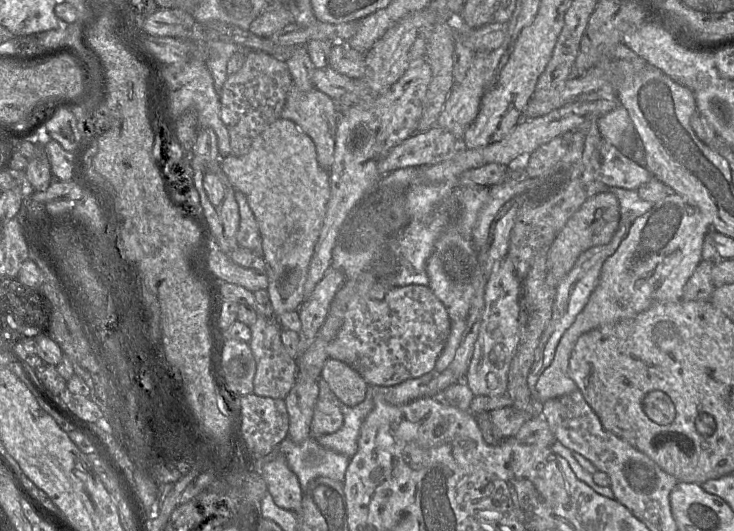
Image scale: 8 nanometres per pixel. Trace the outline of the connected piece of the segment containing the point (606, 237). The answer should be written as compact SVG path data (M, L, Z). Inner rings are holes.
M601 192L582 204L566 222L548 249L548 283L557 286L574 266L578 257L587 249L608 243L619 224L620 207L617 197L609 192Z

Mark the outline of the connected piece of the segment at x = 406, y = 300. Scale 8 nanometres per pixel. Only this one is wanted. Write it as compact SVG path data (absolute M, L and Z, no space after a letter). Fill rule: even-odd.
M428 286L393 287L382 299L359 300L348 307L342 327L327 347L327 356L348 364L368 385L394 386L434 369L450 327L445 306Z

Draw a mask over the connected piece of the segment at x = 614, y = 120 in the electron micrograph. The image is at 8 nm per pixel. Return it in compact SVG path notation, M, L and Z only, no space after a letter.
M619 104L602 116L598 125L603 140L615 146L629 159L636 161L638 165L645 166L645 149L626 108Z

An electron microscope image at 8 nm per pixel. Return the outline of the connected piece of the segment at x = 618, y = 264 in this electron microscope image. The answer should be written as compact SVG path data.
M676 192L654 203L651 209L635 219L616 252L604 262L586 306L564 332L551 364L539 376L535 387L540 404L579 390L568 375L568 367L572 350L581 335L632 318L653 303L683 299L684 287L702 261L704 238L710 230L707 217Z

